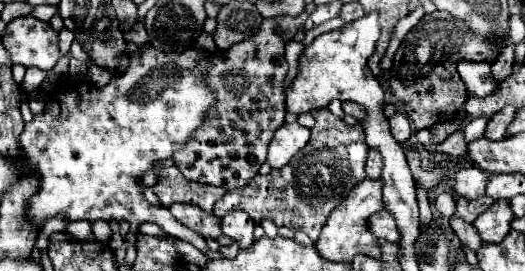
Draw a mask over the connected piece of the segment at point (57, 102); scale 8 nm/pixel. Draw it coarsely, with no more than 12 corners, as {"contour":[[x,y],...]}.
{"contour":[[198,50],[56,88],[20,136],[42,226],[154,222],[208,252],[140,182],[202,124]]}

